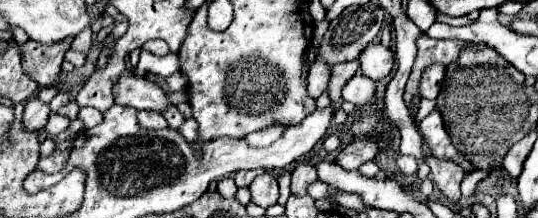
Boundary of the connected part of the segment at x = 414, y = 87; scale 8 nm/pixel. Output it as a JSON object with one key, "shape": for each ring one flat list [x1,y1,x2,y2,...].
{"shape":[[425,32,419,36,417,60,413,64,413,70,411,70,411,76,409,76,405,94,403,94,403,98,407,98,407,104,411,104,409,98,413,100,419,94,419,78,421,78,423,70,431,62,439,62,443,66,455,62,459,58,459,52,463,46,465,46,463,40,435,40,435,38,429,38]]}

